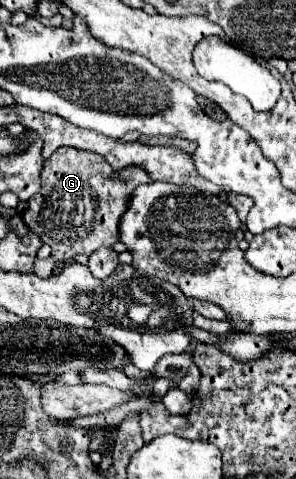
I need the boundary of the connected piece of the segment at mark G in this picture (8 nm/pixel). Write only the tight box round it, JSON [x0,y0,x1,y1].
[22,148,150,262]

